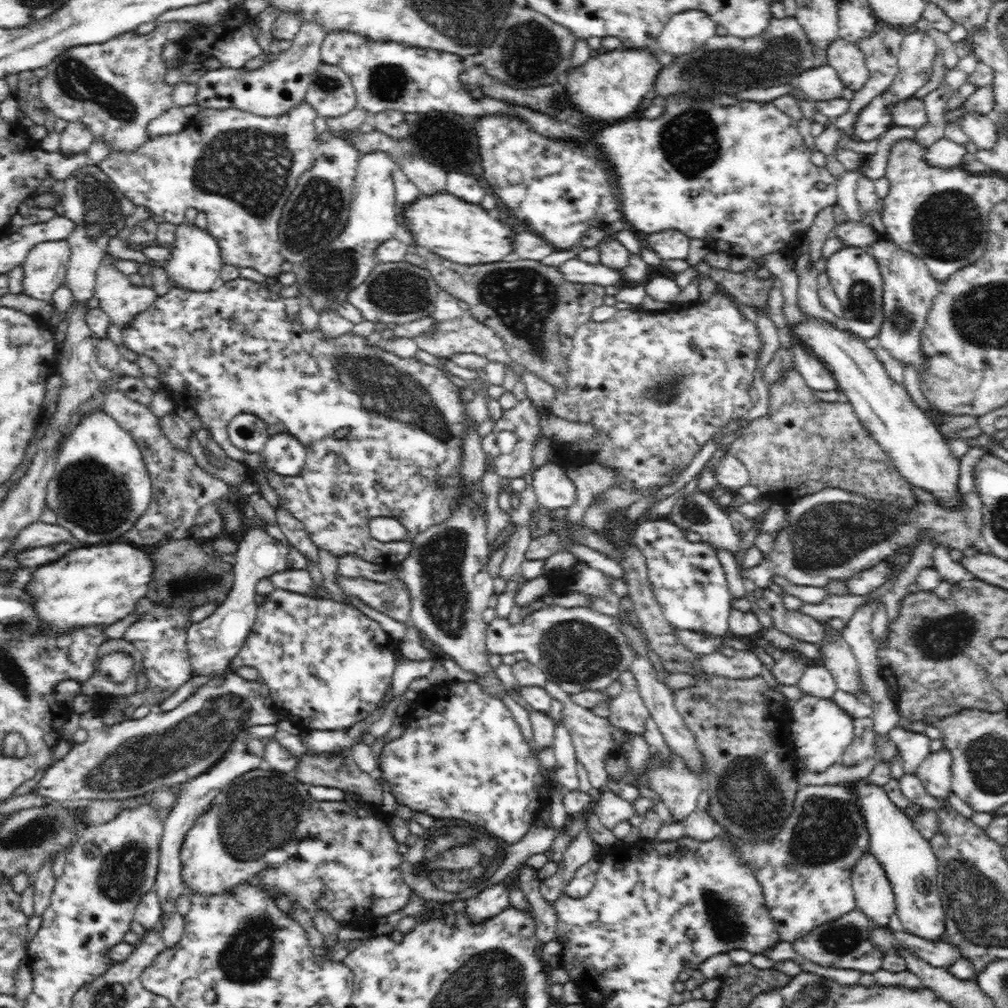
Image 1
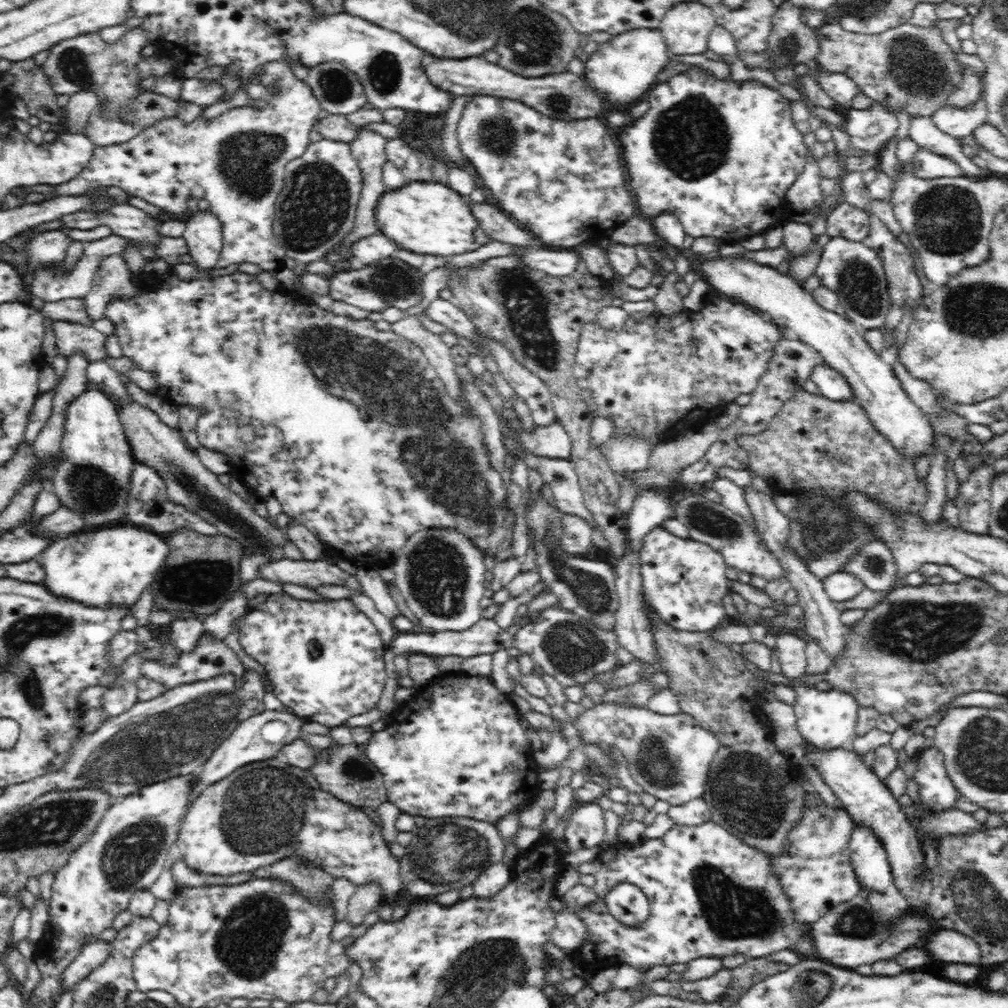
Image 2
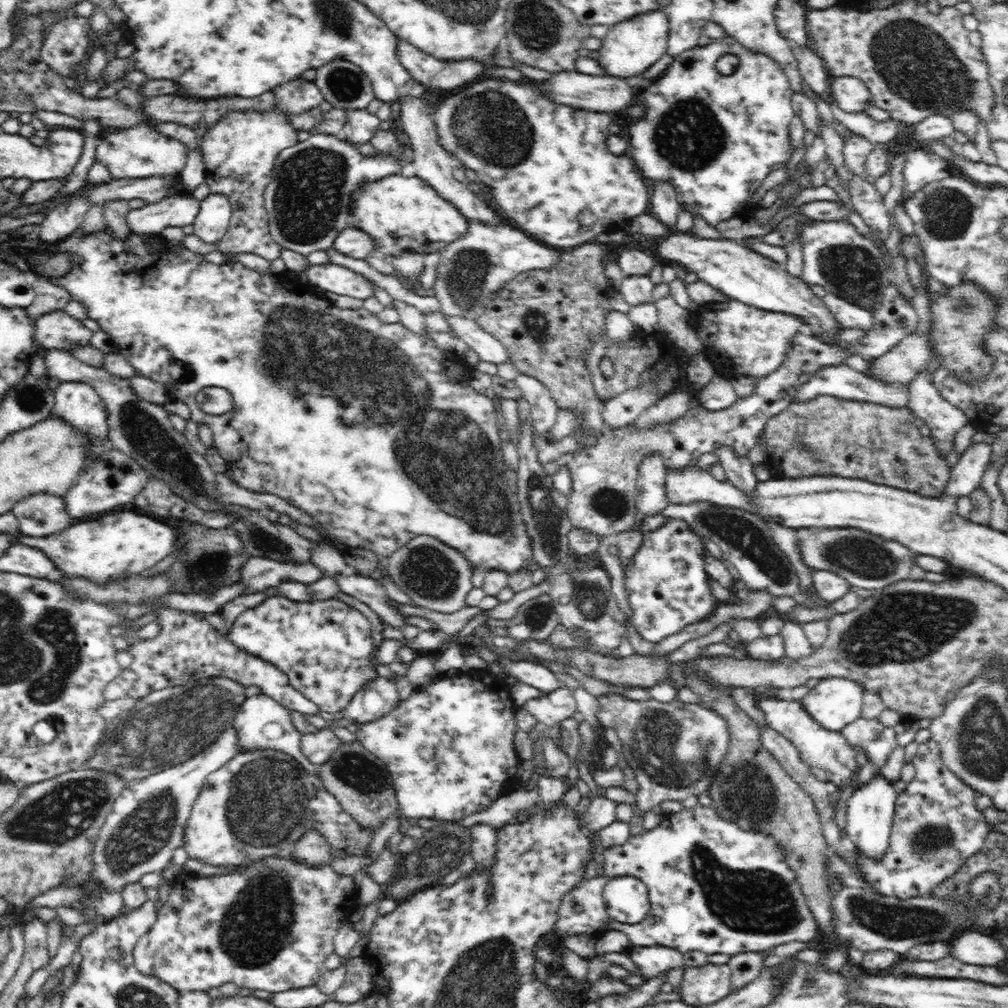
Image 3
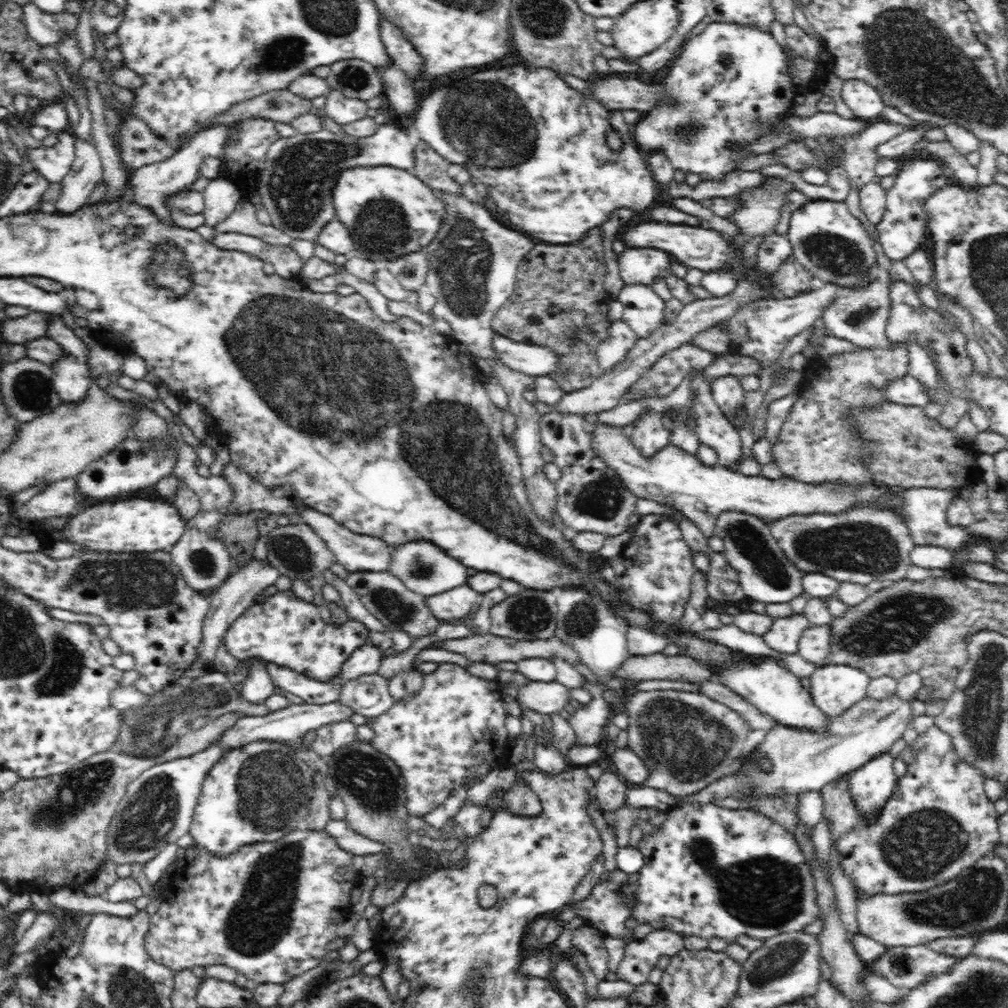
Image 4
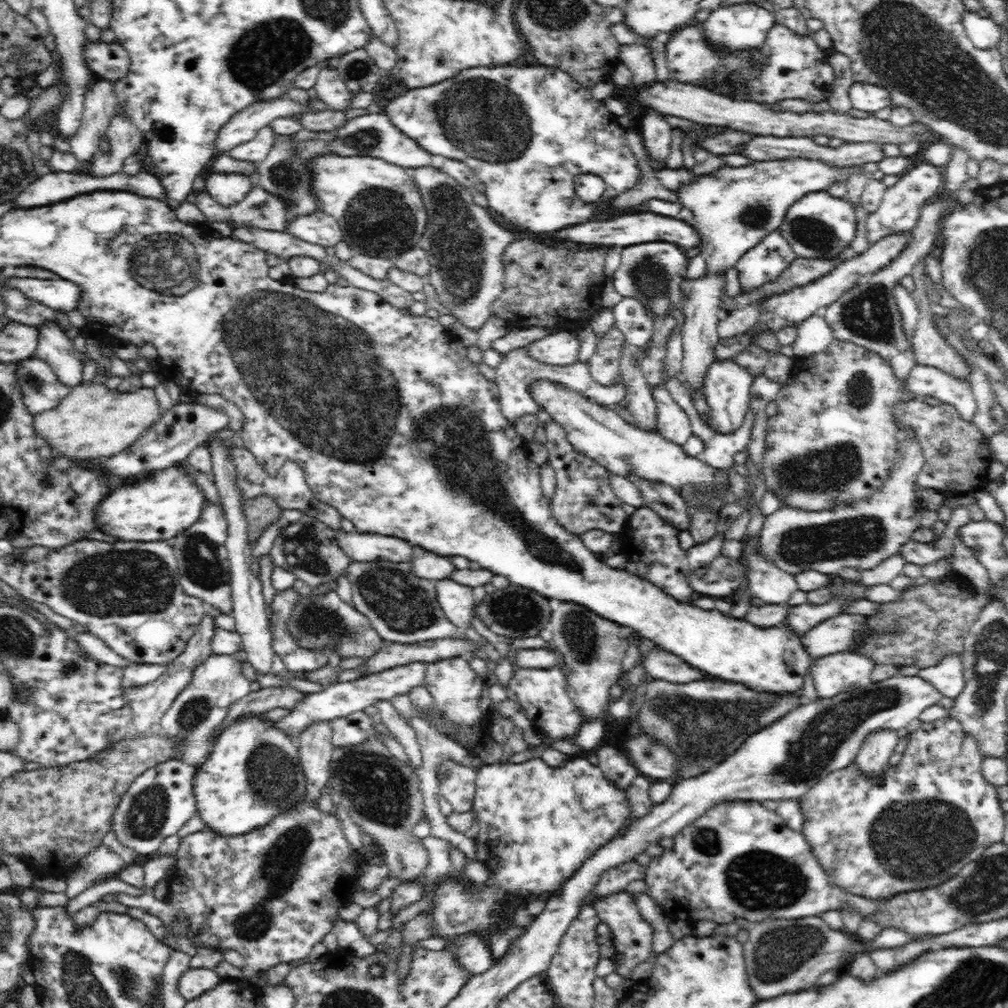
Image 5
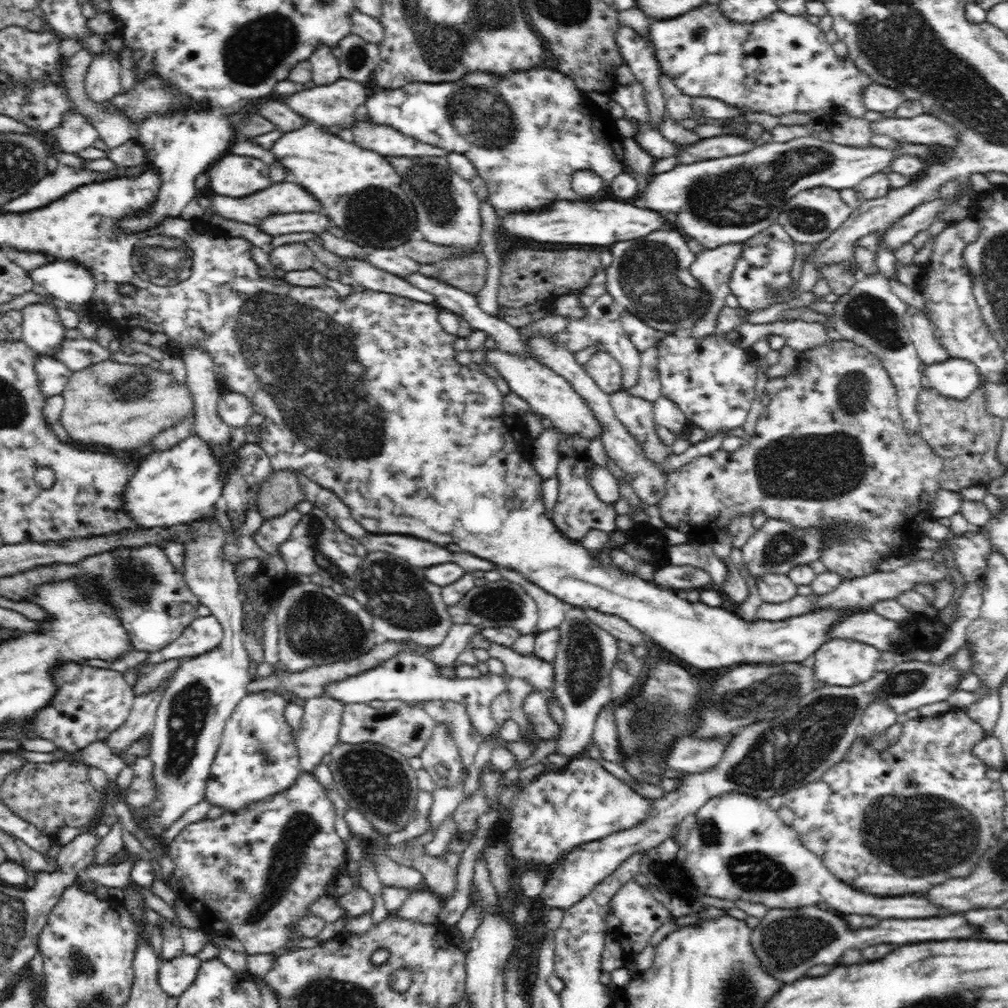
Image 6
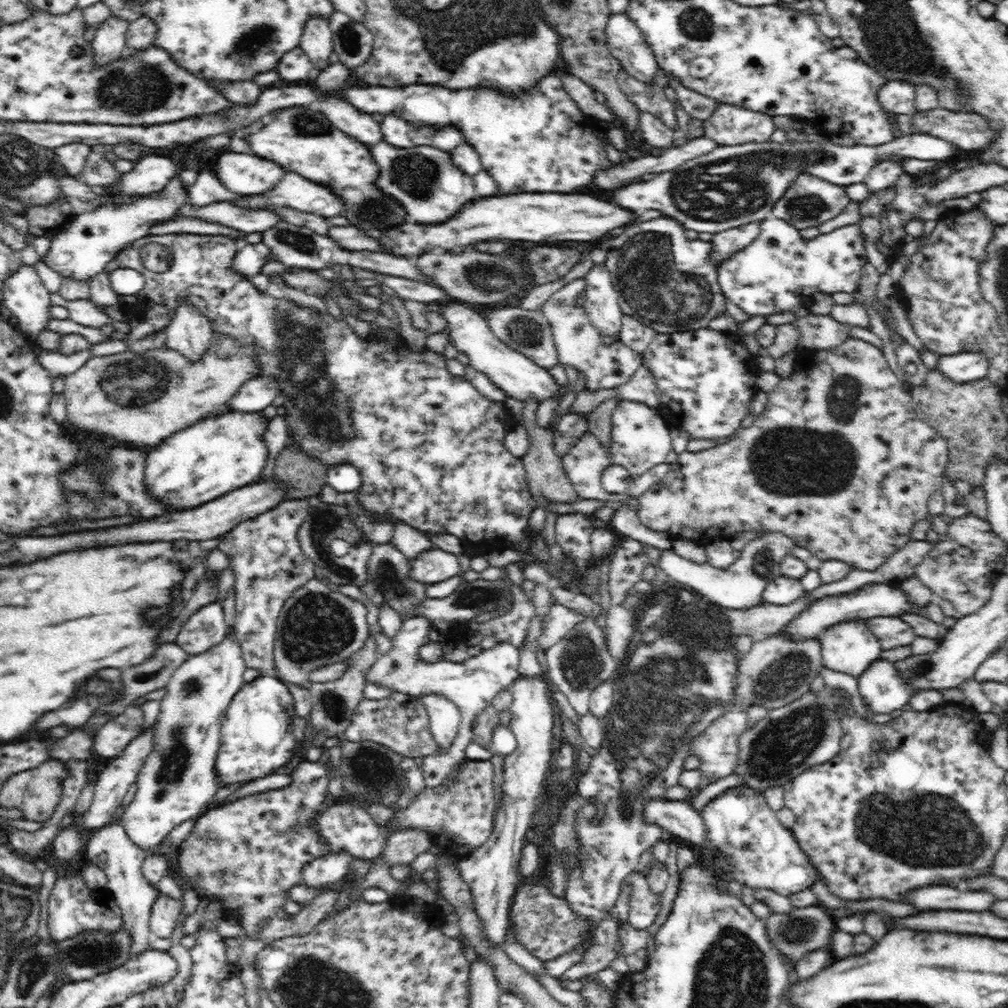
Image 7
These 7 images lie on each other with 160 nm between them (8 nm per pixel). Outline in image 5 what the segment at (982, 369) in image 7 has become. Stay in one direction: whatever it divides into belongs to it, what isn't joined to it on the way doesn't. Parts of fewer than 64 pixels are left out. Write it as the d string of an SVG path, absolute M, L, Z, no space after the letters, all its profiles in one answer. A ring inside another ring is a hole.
M916 365L905 378L909 392L921 396L932 396L940 402L956 407L962 420L973 422L976 414L976 401L968 380L954 378L939 368Z

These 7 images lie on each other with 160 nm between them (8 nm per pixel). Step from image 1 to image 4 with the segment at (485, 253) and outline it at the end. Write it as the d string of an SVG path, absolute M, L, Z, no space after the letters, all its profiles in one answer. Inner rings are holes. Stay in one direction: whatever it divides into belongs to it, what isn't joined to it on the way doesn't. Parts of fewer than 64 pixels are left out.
M392 166L346 168L338 174L334 186L336 219L350 230L354 239L353 253L368 260L393 261L422 251L442 226L445 204L411 171Z

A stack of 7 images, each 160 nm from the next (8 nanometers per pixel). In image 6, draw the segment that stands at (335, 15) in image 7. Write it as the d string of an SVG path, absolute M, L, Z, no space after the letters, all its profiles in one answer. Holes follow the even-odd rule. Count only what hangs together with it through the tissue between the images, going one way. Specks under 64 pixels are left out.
M354 33L344 36L338 44L334 44L334 52L340 52L336 56L341 78L360 85L372 76L381 62L378 45L370 44Z

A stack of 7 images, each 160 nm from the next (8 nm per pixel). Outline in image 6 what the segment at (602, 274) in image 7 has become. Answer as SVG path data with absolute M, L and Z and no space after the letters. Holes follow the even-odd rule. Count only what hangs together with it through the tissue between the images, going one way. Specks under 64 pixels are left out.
M606 292L587 308L587 315L581 319L568 322L566 328L554 335L560 347L567 348L573 355L593 343L602 343L602 350L608 351L618 362L622 369L623 390L628 390L636 384L640 370L640 351L633 346L630 338L625 334L621 323L621 314L616 308L613 297Z

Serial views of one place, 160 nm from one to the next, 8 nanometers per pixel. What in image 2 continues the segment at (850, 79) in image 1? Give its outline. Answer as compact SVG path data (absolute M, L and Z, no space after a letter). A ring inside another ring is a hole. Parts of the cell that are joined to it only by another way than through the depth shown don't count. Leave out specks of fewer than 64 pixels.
M826 20L819 29L815 30L820 53L816 62L826 72L836 72L848 75L860 92L870 97L872 101L888 106L893 114L905 109L910 116L930 116L949 105L948 96L954 94L962 83L963 65L942 38L940 29L936 26L914 26L909 21L903 25L888 29L879 35L864 35L842 29L840 23Z

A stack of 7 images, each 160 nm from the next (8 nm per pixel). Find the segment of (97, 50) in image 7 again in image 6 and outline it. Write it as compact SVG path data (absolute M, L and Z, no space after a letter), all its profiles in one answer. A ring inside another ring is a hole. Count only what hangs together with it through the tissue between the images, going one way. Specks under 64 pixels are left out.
M105 51L93 58L85 77L89 100L104 105L121 92L121 55Z

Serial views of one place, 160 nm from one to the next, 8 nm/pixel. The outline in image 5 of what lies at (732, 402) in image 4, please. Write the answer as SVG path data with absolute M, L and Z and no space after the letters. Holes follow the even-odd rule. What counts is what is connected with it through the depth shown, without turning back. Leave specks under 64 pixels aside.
M732 358L726 360L715 360L710 362L708 372L702 380L702 395L706 399L706 406L710 407L708 424L720 433L731 433L744 422L751 401L751 386L754 382L752 376L743 369Z

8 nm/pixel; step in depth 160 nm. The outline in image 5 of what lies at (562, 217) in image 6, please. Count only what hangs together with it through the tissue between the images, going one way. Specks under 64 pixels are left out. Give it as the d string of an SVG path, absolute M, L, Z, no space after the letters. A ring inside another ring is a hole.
M642 212L642 214L618 214L610 216L606 220L590 220L582 224L574 224L566 230L554 232L556 238L562 242L578 242L580 244L602 244L603 247L624 248L634 246L634 244L644 244L644 242L672 242L678 244L684 250L692 250L703 246L700 233L692 226L688 226L682 220L674 220L668 216L656 216L652 212Z

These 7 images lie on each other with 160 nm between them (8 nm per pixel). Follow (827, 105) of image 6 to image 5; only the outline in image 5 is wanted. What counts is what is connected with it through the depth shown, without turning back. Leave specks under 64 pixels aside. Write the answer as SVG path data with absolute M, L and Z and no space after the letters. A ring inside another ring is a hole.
M694 20L687 25L686 28L674 30L666 40L666 61L671 80L704 87L709 91L716 82L731 82L735 86L729 96L731 99L768 105L787 99L819 103L827 101L832 93L835 75L829 64L829 52L820 49L810 34L801 36L777 20L768 30L762 46L734 53L727 48L713 48L705 38L703 22Z

